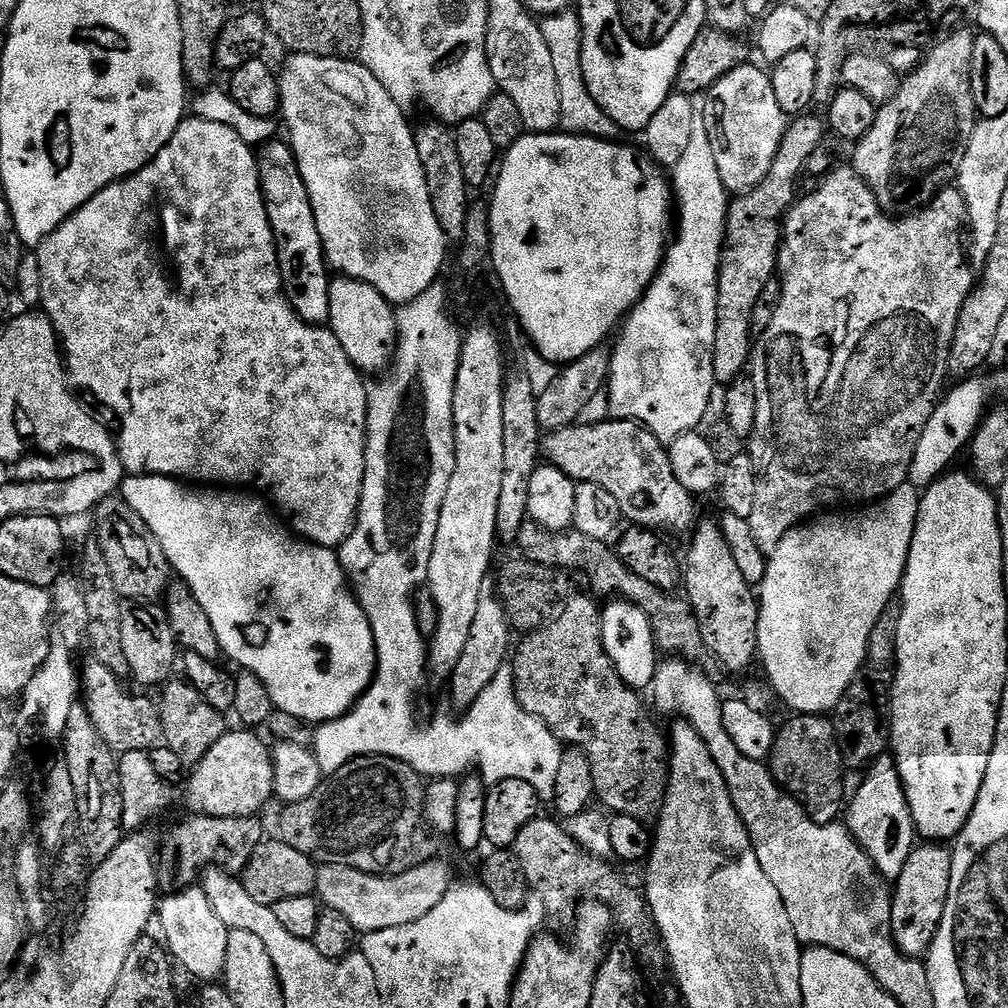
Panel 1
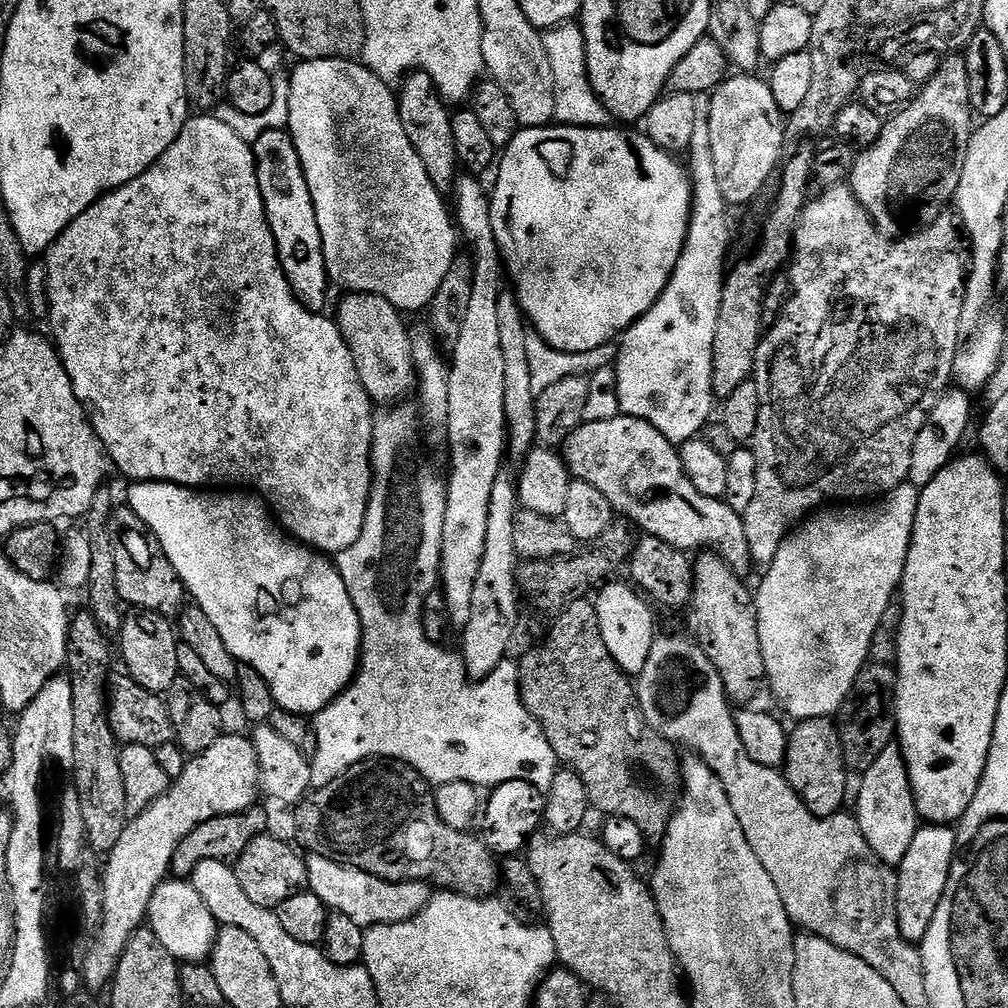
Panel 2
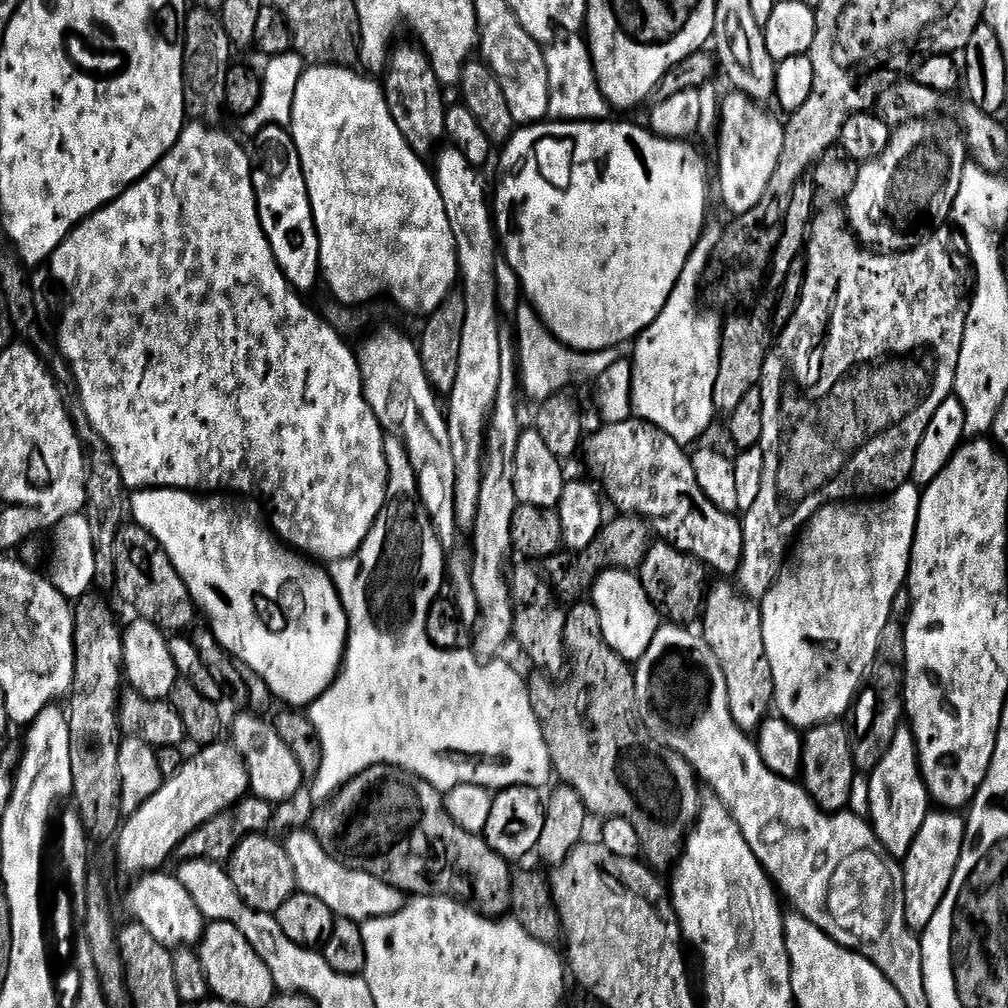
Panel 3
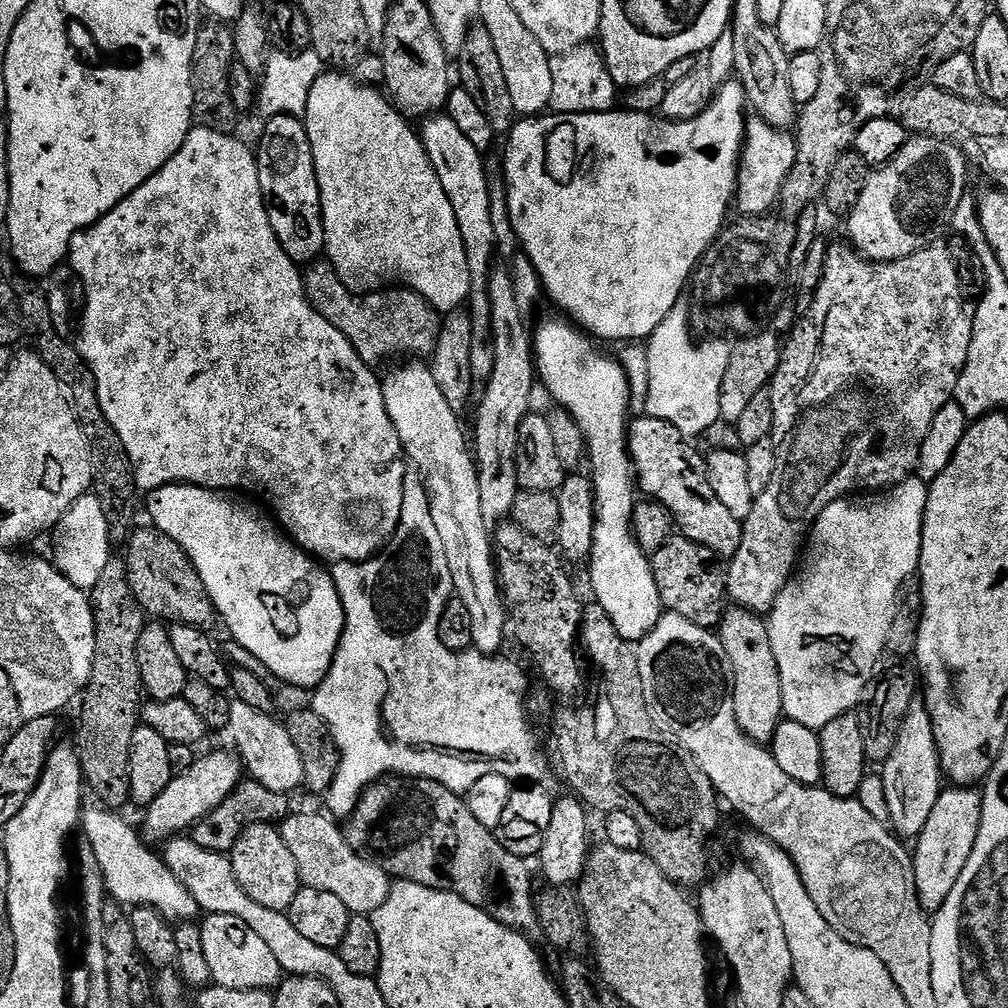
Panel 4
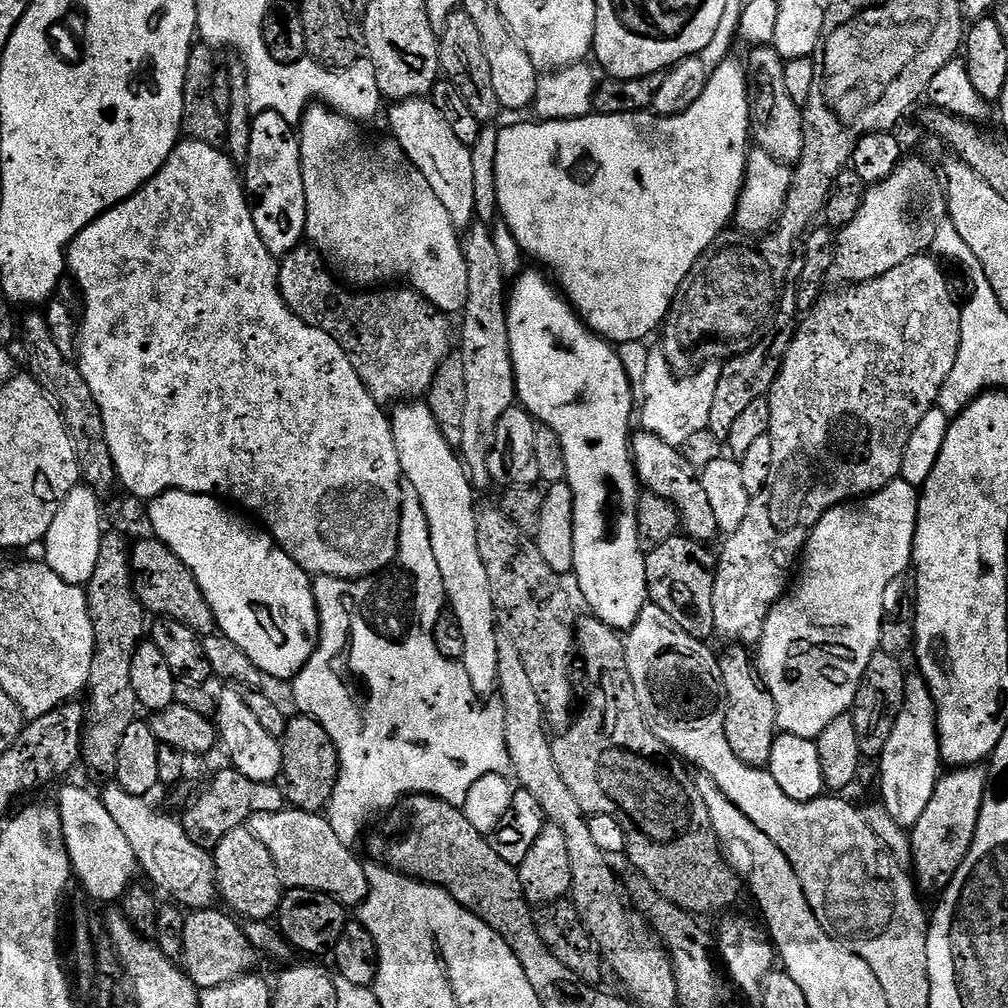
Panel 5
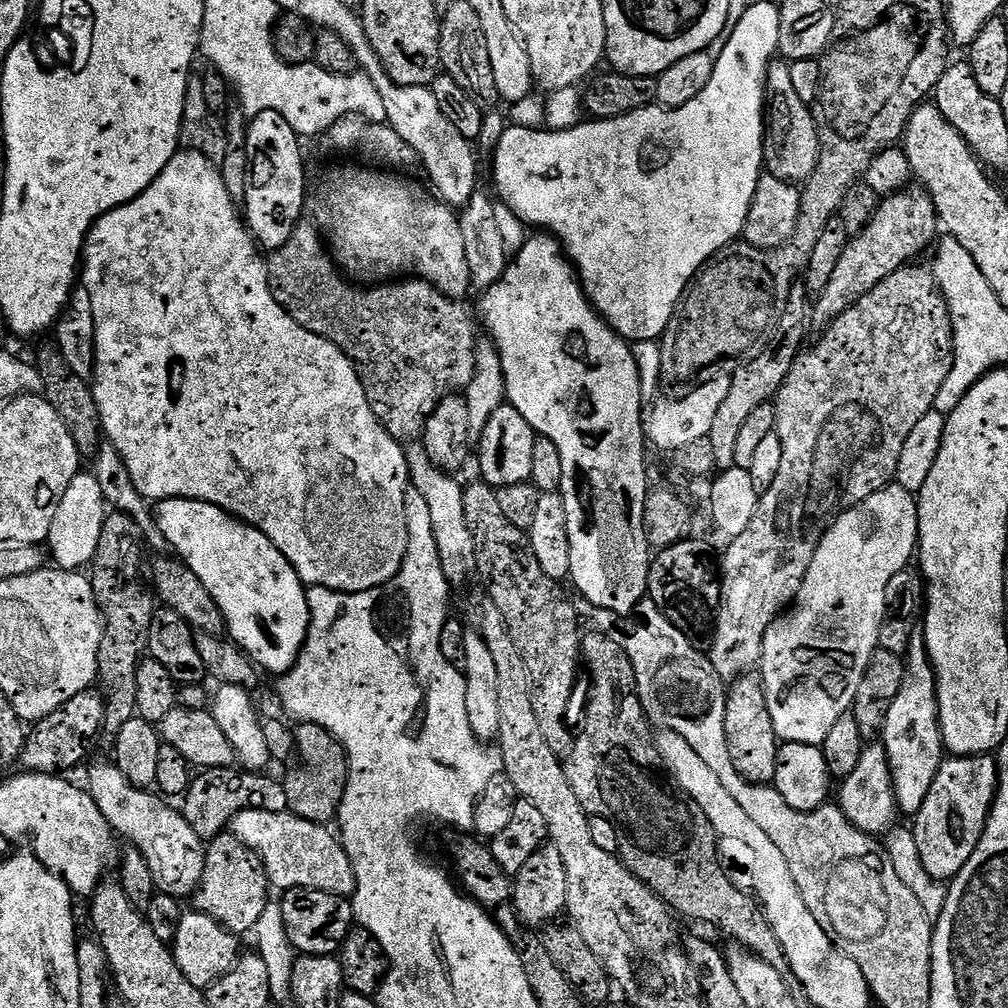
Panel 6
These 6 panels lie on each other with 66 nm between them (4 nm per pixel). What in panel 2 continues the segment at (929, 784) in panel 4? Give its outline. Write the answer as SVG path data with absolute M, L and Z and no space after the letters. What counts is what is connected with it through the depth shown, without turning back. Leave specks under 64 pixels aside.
M889 746L878 754L874 766L863 772L862 792L854 801L854 815L866 842L870 842L870 850L882 858L884 864L899 866L902 858L906 858L906 850L910 850L910 842L914 842L914 834L918 827L916 799L912 793L912 783L908 780L908 768L904 765L904 753L899 747Z

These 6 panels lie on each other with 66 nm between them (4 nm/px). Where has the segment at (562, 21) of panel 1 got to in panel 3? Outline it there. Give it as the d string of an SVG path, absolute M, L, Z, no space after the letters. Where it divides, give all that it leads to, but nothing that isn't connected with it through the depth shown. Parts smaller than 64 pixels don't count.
M565 32L557 37L552 45L544 48L549 75L548 116L556 122L609 119L610 105L596 80L596 67L592 65L592 49L587 39L580 32Z

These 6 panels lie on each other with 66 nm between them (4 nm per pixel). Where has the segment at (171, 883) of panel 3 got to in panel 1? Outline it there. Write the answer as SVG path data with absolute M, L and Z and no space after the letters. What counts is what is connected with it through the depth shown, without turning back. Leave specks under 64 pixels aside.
M193 886L183 892L165 895L158 904L158 924L159 920L164 931L163 943L179 967L181 964L200 982L216 982L223 977L230 929L224 925L222 918L218 918L214 906L210 906L210 898L206 898L203 887Z

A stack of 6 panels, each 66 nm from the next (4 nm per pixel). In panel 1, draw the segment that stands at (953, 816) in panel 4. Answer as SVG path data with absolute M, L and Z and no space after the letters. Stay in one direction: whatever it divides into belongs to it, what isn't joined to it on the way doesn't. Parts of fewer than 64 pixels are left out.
M921 843L906 858L906 866L902 866L902 874L892 888L892 937L906 955L924 958L931 950L946 910L951 873L952 853L943 843Z

